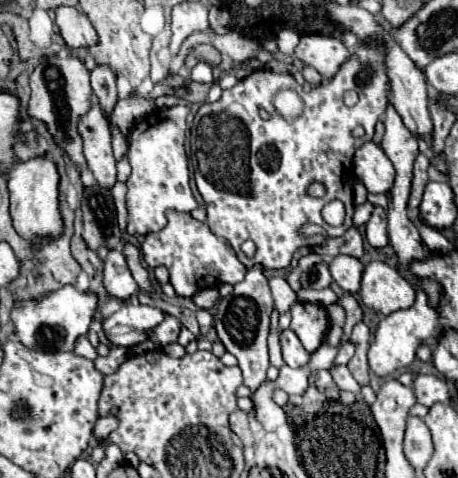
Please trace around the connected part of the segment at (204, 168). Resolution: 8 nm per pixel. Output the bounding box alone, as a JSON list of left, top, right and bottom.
[190,44,390,270]

